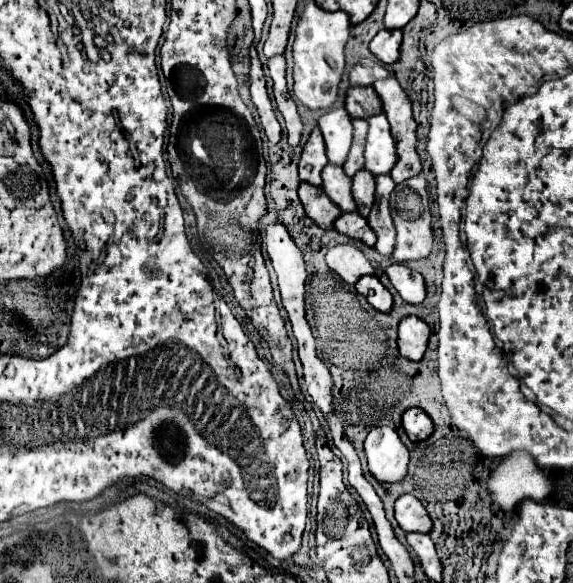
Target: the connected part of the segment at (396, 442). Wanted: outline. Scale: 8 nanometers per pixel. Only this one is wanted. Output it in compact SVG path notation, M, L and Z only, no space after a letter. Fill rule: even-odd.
M374 427L364 441L368 469L384 483L398 483L408 473L410 453L392 427Z

